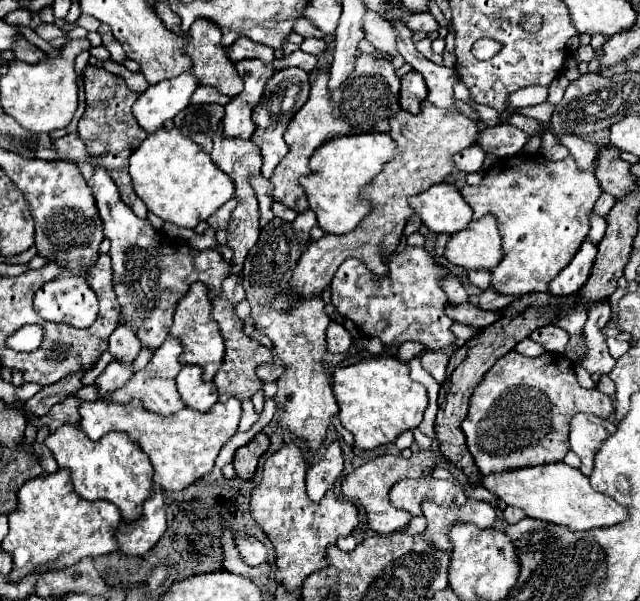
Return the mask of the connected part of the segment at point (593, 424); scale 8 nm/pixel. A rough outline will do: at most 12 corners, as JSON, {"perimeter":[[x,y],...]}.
{"perimeter":[[594,414],[570,422],[570,448],[590,476],[598,444],[616,424]]}

